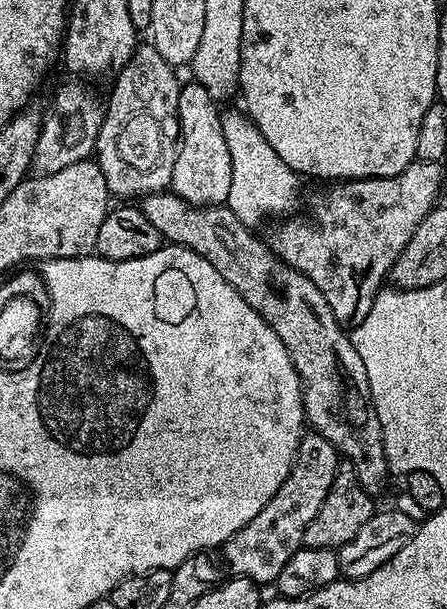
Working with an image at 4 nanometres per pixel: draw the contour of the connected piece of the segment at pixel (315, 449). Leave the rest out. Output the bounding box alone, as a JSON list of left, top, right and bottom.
[224,433,339,584]

